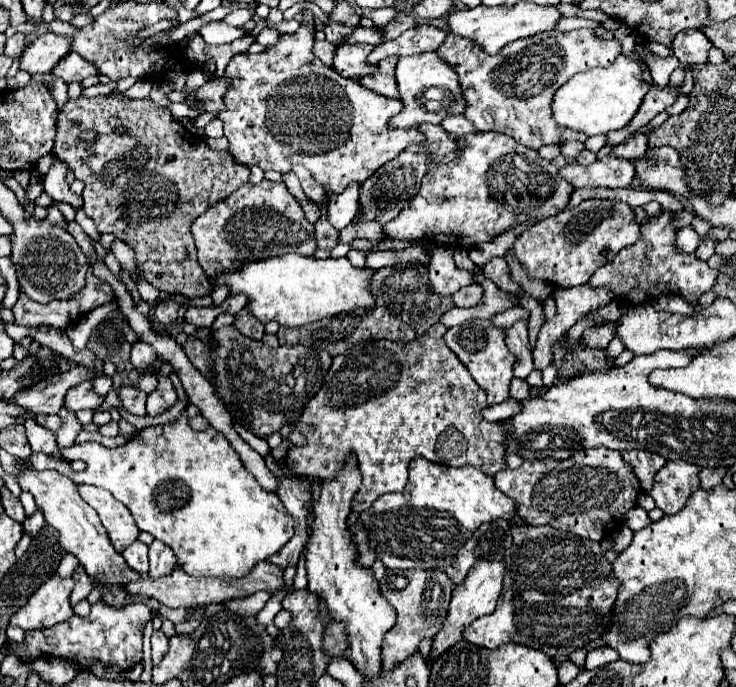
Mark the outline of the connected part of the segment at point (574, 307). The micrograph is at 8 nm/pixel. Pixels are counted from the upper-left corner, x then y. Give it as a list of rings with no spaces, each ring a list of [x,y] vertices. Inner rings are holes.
[[[591,284],[555,288],[553,298],[557,304],[557,314],[543,324],[543,328],[539,332],[537,348],[533,350],[535,368],[539,368],[539,370],[545,370],[549,366],[551,346],[555,344],[555,338],[559,338],[559,334],[565,334],[583,316],[607,306],[613,300],[613,296],[607,288],[593,288]]]

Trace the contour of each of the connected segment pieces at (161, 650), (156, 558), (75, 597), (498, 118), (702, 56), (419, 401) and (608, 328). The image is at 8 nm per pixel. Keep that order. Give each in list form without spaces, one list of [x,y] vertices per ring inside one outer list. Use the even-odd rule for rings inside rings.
[[[157,630],[151,636],[151,662],[153,662],[153,666],[157,666],[161,662],[165,652],[167,652],[167,638],[161,630]]]
[[[153,542],[149,546],[149,576],[151,578],[161,578],[171,574],[171,570],[175,568],[175,556],[171,554],[171,550],[167,550],[167,546],[163,546],[161,542]]]
[[[83,572],[81,576],[75,576],[75,588],[73,588],[73,592],[71,592],[71,596],[69,596],[69,600],[71,600],[71,604],[75,606],[79,600],[83,600],[83,598],[87,598],[87,594],[93,590],[93,582],[89,580],[89,576]]]
[[[593,28],[571,32],[551,30],[551,34],[535,34],[535,38],[511,42],[499,50],[499,54],[489,56],[469,38],[447,34],[447,40],[437,54],[459,74],[469,104],[465,118],[469,118],[481,132],[501,132],[527,148],[539,150],[545,144],[561,144],[563,128],[559,128],[551,112],[553,94],[577,72],[595,66],[611,66],[621,54],[621,44],[615,38],[597,38]]]
[[[683,30],[675,36],[671,52],[683,64],[701,64],[707,62],[707,52],[711,46],[711,40],[701,30]]]
[[[437,322],[423,336],[407,344],[377,340],[353,346],[345,354],[335,356],[321,390],[305,404],[301,420],[295,426],[281,428],[283,436],[287,436],[293,428],[299,428],[307,438],[303,448],[293,448],[287,452],[291,470],[327,480],[333,478],[337,466],[353,450],[357,454],[363,476],[363,486],[353,500],[355,512],[365,512],[381,494],[403,490],[407,482],[407,466],[415,456],[425,456],[431,462],[449,466],[479,466],[485,474],[491,476],[503,470],[507,466],[503,446],[507,440],[507,430],[503,424],[493,424],[483,418],[481,412],[489,406],[487,396],[445,344],[445,332],[447,328]],[[309,424],[313,430],[307,430]]]
[[[607,322],[601,328],[587,328],[583,332],[583,338],[587,338],[587,346],[603,346],[607,348],[607,344],[615,338],[615,330],[617,330],[617,322]]]

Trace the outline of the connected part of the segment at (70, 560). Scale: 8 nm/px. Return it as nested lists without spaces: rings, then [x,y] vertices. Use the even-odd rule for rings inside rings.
[[[65,554],[65,558],[61,560],[61,566],[59,566],[59,570],[57,570],[57,574],[61,576],[61,578],[67,578],[67,576],[71,576],[73,572],[75,572],[75,566],[79,566],[79,562],[77,562],[77,558],[73,556],[73,554]]]

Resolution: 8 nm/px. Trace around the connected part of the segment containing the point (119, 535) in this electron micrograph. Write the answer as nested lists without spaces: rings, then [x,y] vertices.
[[[81,484],[79,494],[99,514],[99,518],[107,530],[107,536],[117,552],[123,552],[129,544],[133,544],[137,540],[139,528],[137,528],[135,520],[131,518],[131,512],[119,500],[111,498],[111,494],[107,494],[107,490],[89,486],[89,484]]]

